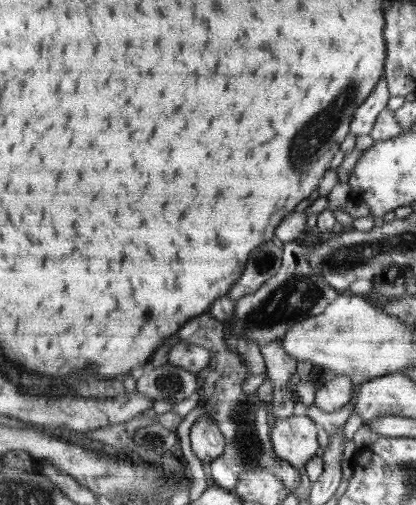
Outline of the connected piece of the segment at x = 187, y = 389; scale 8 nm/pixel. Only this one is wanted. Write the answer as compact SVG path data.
M164 365L147 368L137 374L136 391L153 400L164 400L172 404L186 400L196 392L197 376L180 366Z

